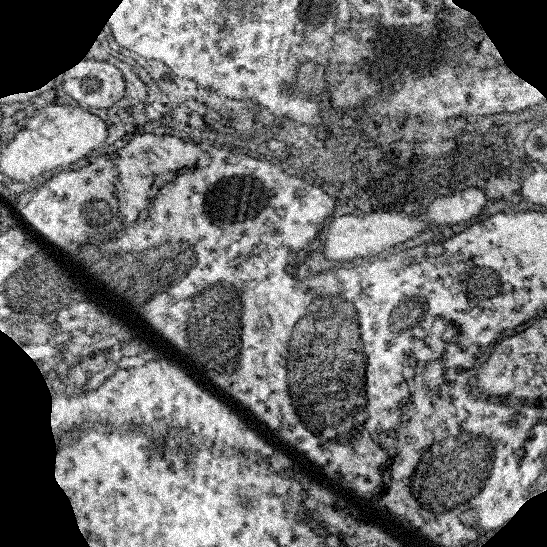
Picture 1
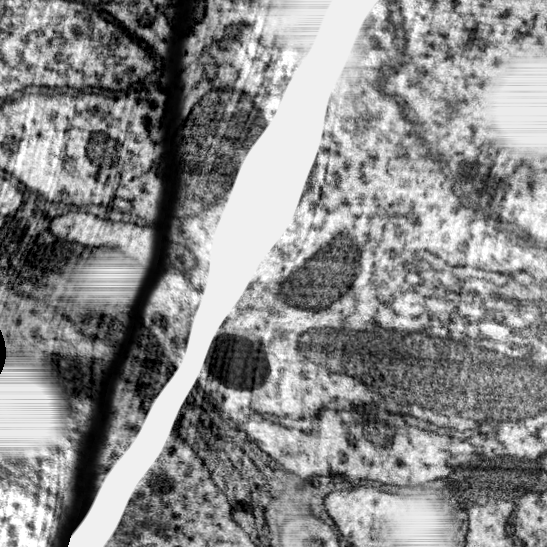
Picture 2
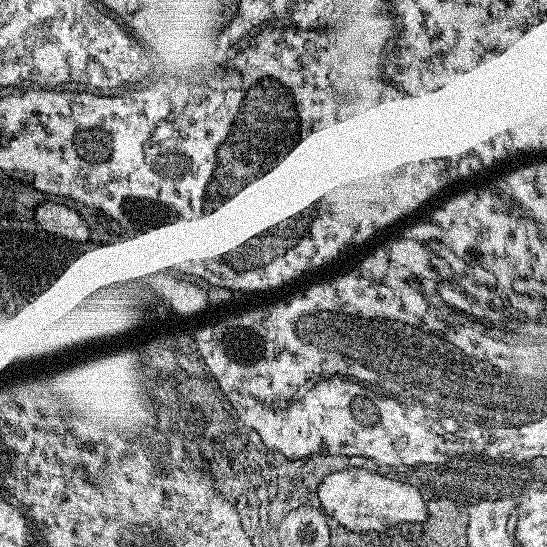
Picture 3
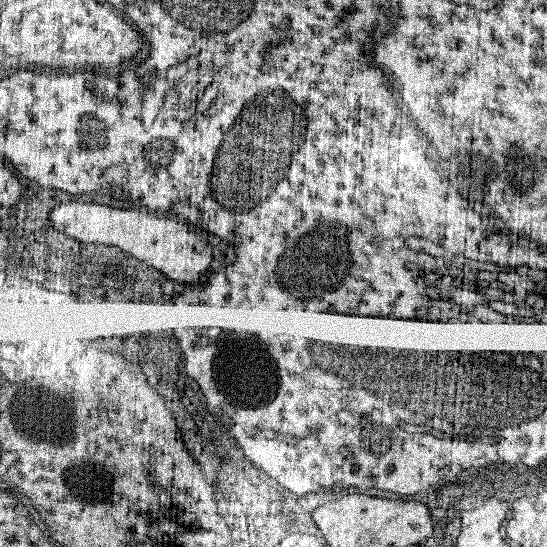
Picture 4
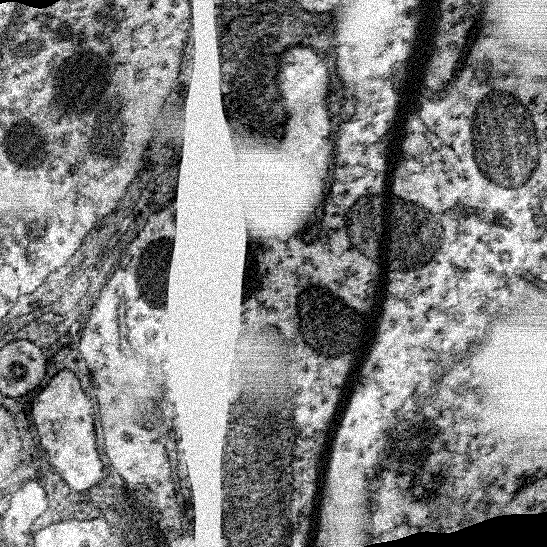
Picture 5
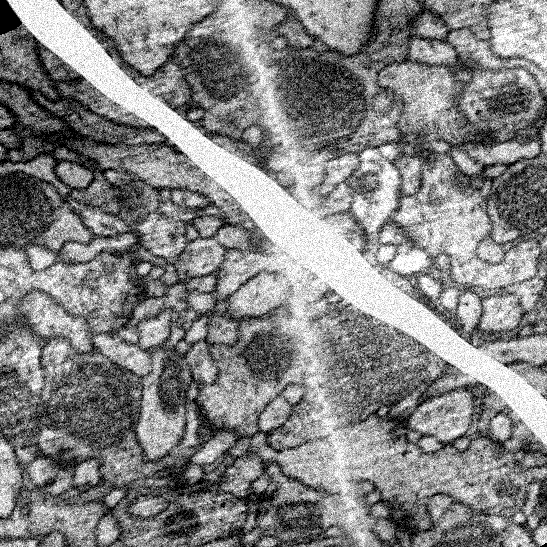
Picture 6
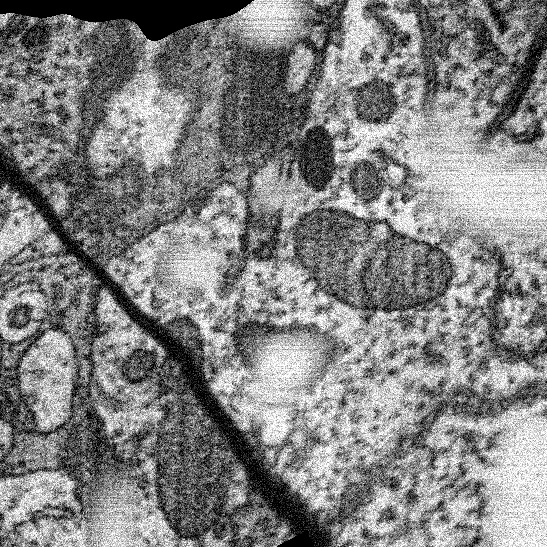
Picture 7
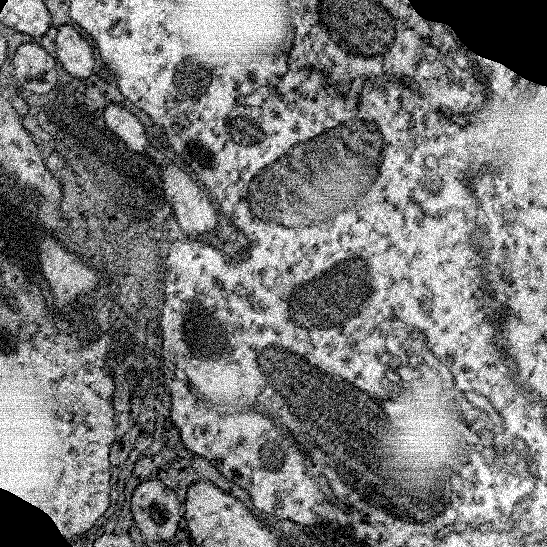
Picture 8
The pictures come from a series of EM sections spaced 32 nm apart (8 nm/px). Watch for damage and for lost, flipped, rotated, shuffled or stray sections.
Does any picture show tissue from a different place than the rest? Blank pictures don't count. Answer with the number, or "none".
6

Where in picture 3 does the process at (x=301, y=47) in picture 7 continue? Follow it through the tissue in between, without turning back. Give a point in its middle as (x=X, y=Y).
(x=57, y=219)

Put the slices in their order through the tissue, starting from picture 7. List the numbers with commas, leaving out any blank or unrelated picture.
7, 3, 8, 1, 2, 5, 4

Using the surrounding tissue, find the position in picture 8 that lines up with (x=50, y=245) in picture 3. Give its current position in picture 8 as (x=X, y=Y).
(x=102, y=134)

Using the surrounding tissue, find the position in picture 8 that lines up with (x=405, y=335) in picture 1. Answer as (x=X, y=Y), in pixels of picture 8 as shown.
(x=260, y=124)

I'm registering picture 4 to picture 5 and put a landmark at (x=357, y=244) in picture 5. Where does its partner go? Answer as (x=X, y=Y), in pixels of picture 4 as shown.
(x=252, y=204)

